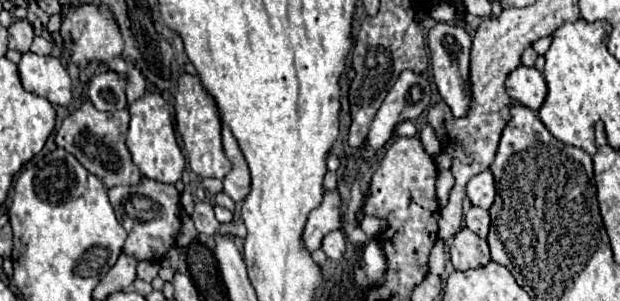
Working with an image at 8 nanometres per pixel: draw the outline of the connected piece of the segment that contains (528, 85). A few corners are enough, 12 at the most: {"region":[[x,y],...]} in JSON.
{"region":[[521,65],[507,77],[509,97],[541,109],[547,83],[537,69]]}

